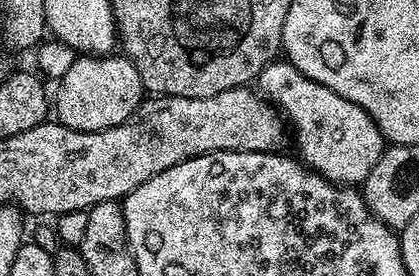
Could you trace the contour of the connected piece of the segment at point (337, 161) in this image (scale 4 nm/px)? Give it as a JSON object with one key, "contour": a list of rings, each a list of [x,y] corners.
{"contour":[[[287,60],[270,62],[260,73],[257,86],[260,93],[281,110],[288,123],[290,120],[297,144],[296,157],[313,173],[338,186],[353,188],[364,183],[371,168],[379,164],[379,156],[383,156],[387,148],[385,138],[375,120],[351,100],[344,100],[343,96],[304,76]]]}

